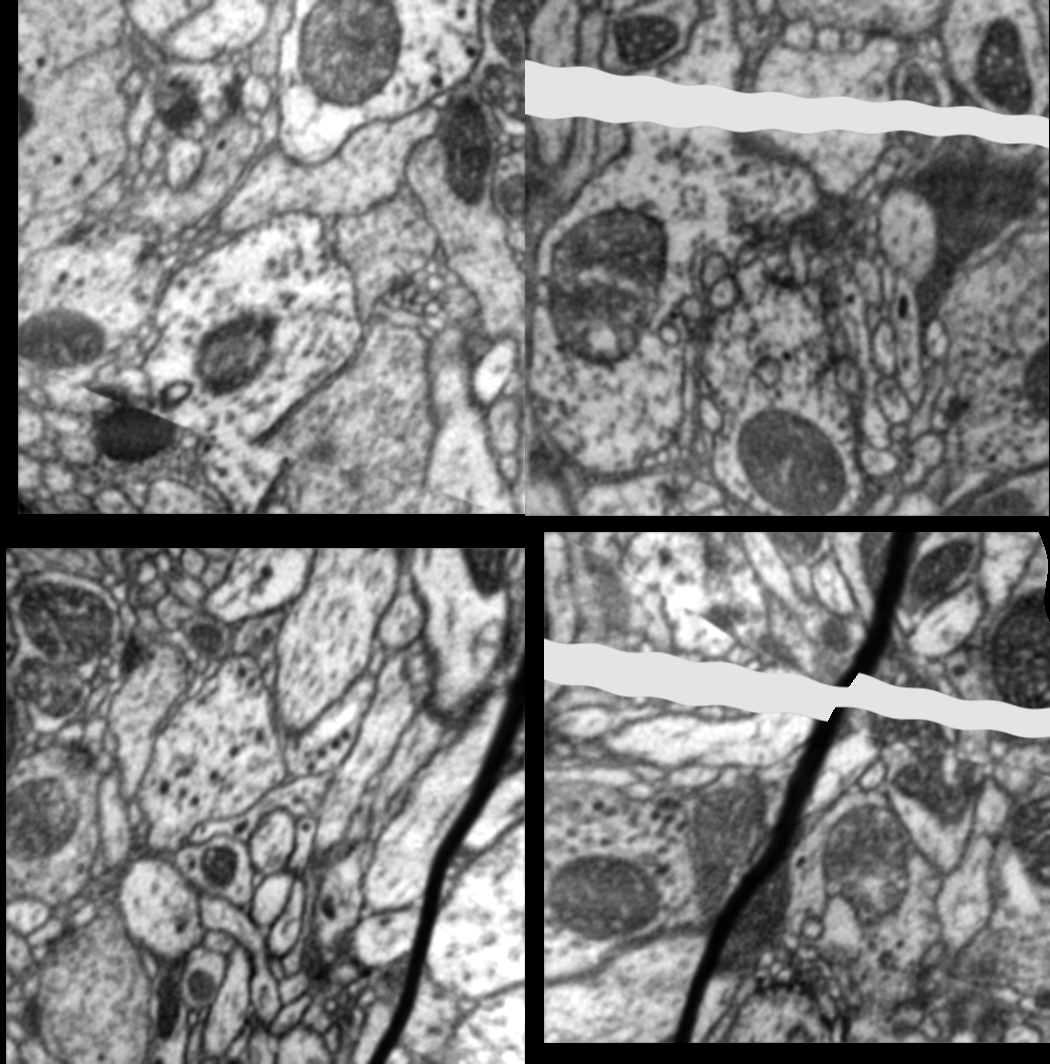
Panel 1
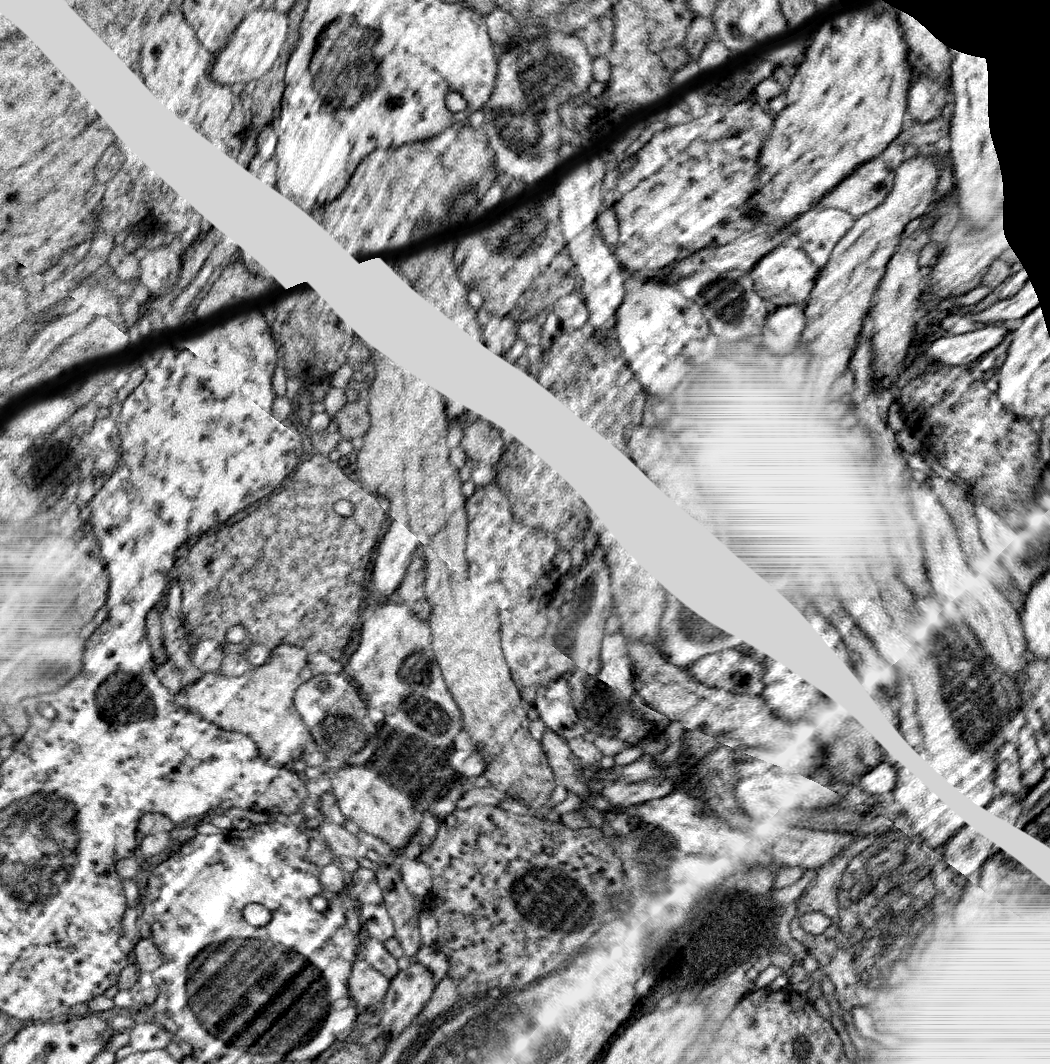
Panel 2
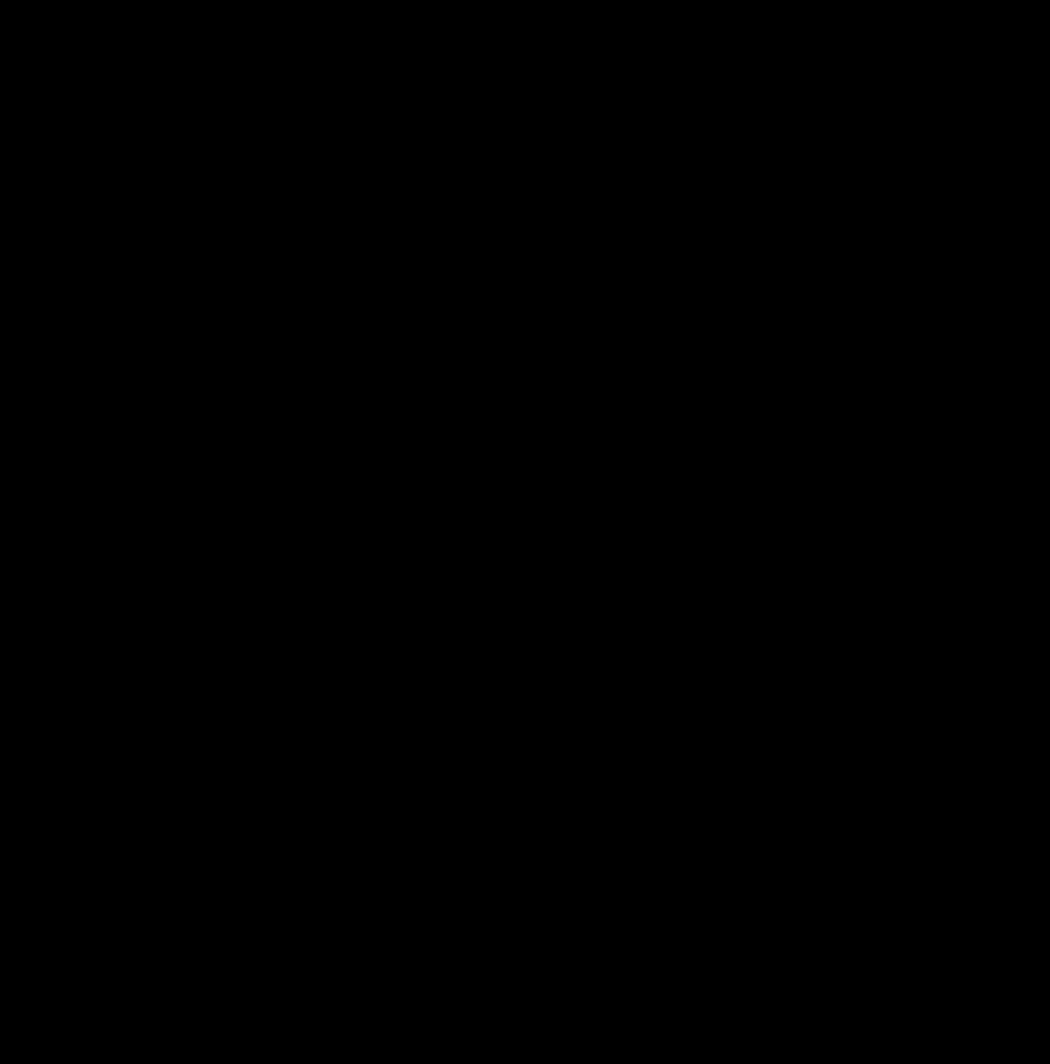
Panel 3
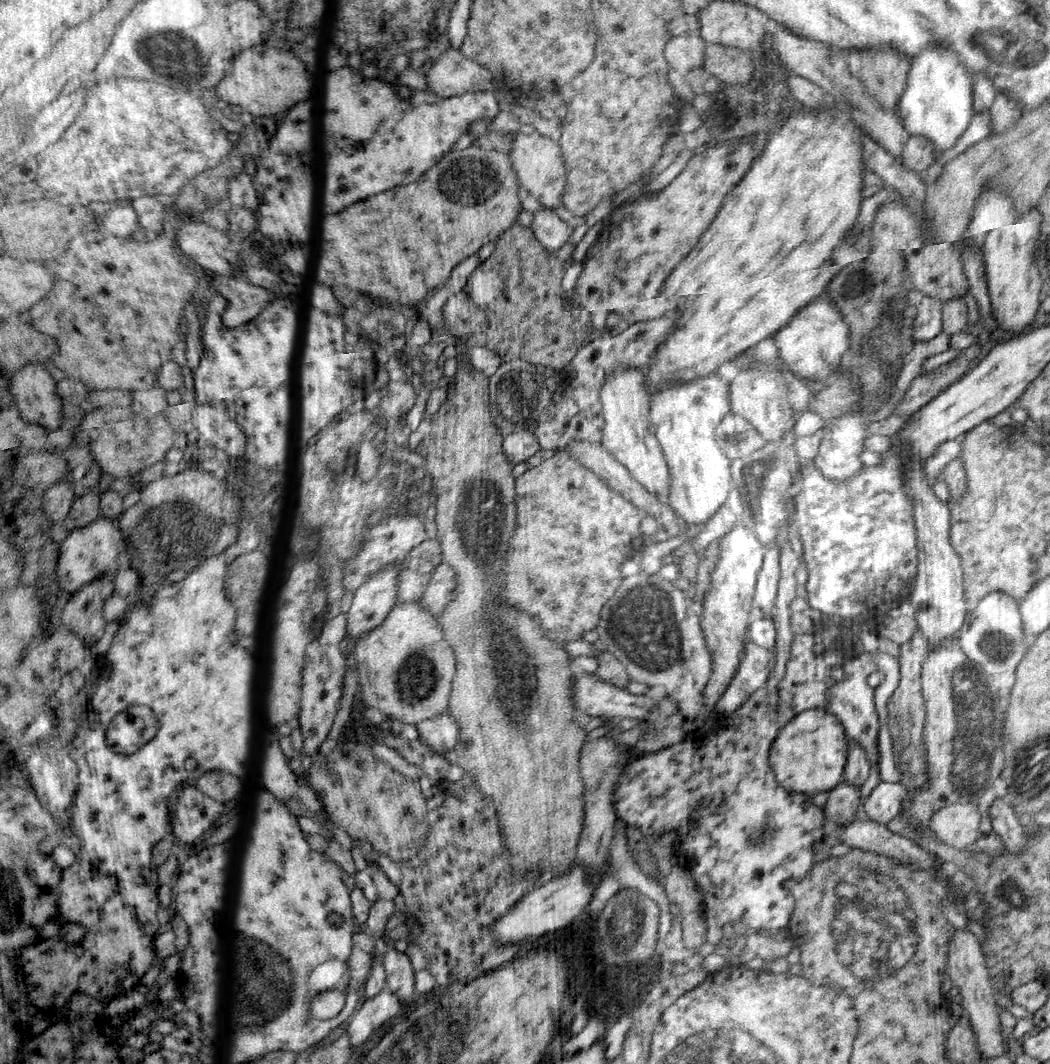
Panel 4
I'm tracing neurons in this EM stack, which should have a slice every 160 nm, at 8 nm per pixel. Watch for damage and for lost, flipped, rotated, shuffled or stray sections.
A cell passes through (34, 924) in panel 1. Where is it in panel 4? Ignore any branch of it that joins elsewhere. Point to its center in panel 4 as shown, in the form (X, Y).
(519, 447)

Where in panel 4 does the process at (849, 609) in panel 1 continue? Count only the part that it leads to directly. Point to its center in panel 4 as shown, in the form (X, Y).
(852, 700)

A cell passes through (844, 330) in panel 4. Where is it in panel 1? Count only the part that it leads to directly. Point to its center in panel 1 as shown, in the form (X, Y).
(272, 846)

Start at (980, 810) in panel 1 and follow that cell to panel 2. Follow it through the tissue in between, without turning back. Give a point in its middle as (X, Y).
(1009, 781)

